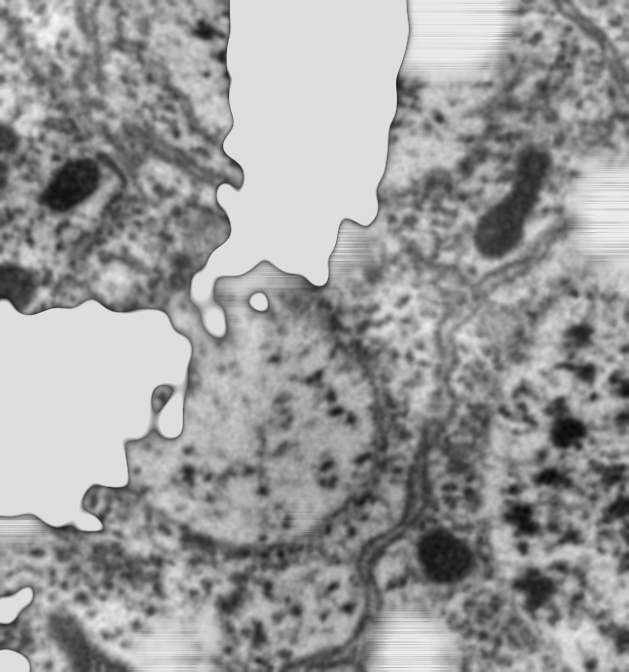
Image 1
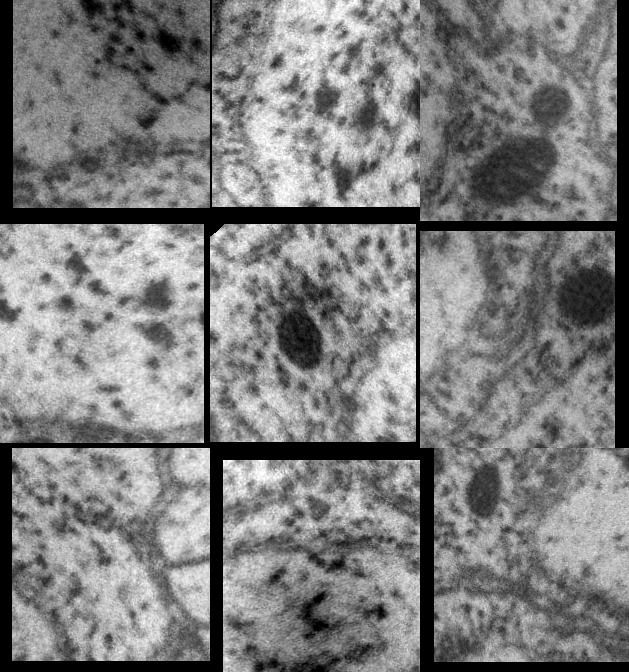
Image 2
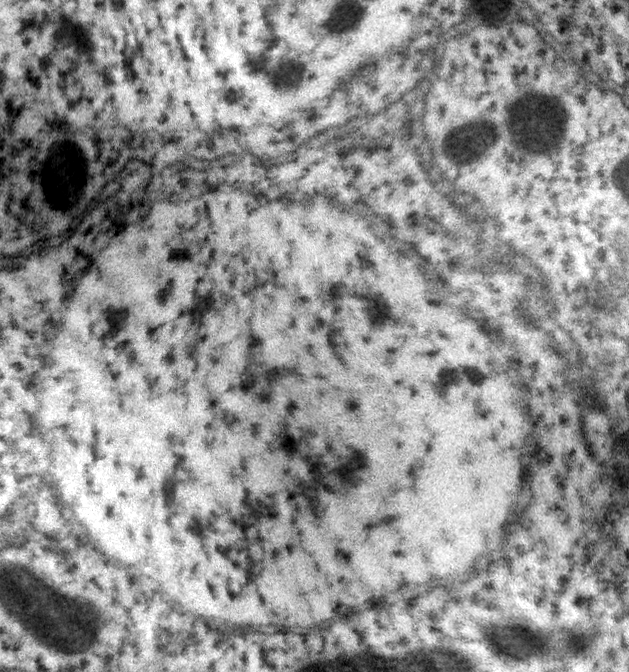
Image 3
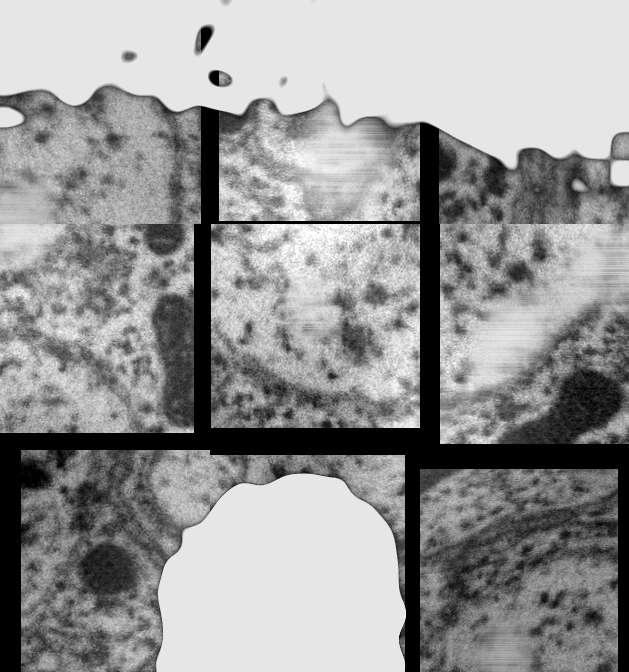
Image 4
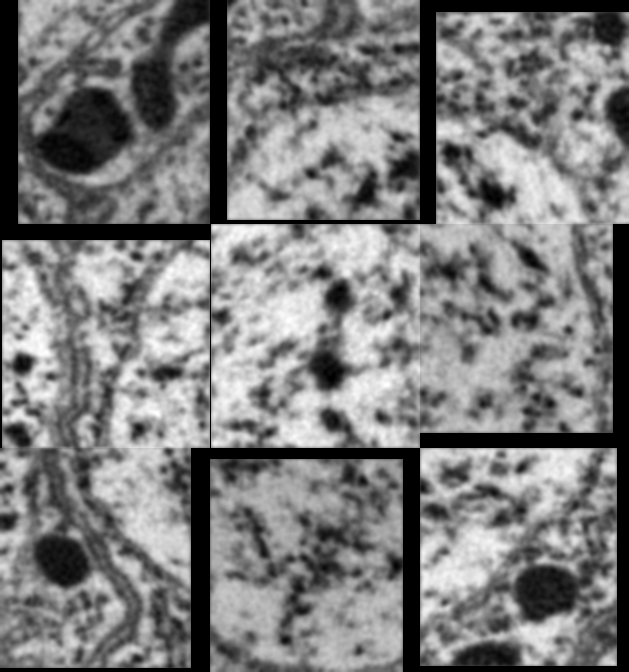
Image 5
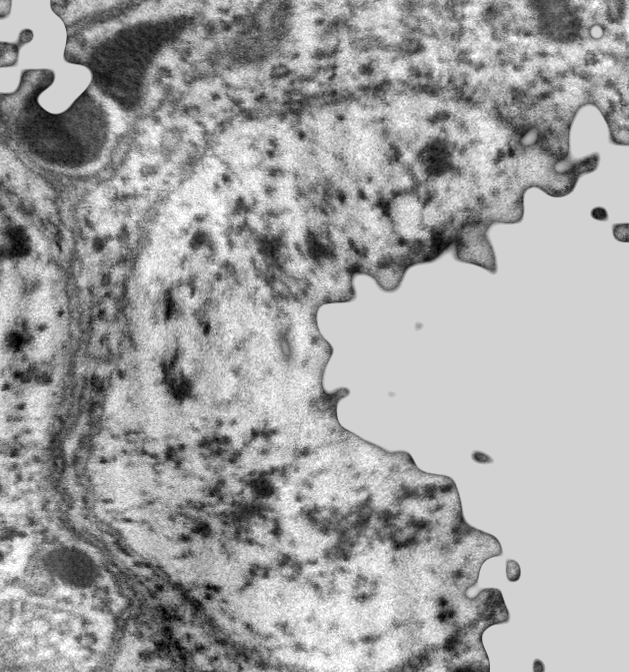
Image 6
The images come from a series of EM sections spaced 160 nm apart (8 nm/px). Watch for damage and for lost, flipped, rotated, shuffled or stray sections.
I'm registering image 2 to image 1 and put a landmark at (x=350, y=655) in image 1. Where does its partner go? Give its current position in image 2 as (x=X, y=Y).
(x=162, y=620)

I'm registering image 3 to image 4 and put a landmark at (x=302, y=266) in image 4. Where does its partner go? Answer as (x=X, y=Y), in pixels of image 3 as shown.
(x=127, y=356)

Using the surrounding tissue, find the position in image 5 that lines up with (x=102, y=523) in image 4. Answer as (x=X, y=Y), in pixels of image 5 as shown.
(x=63, y=511)

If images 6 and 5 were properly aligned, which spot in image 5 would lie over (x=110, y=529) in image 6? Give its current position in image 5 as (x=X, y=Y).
(x=88, y=514)

